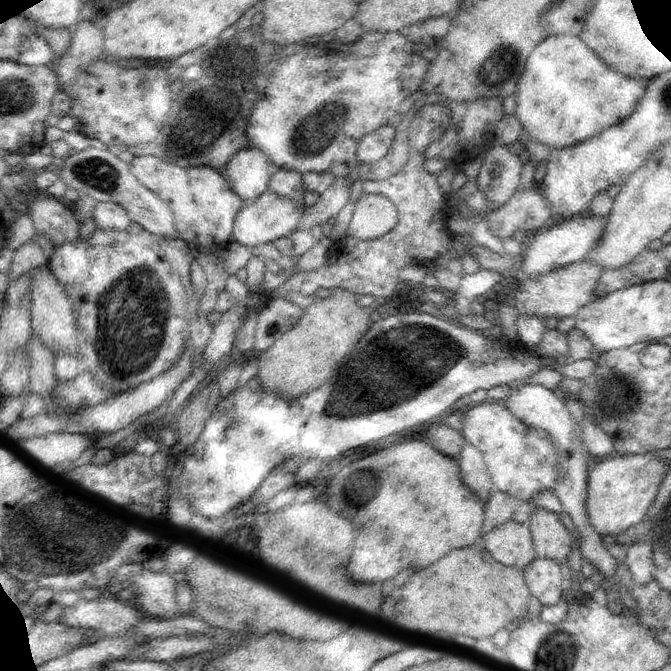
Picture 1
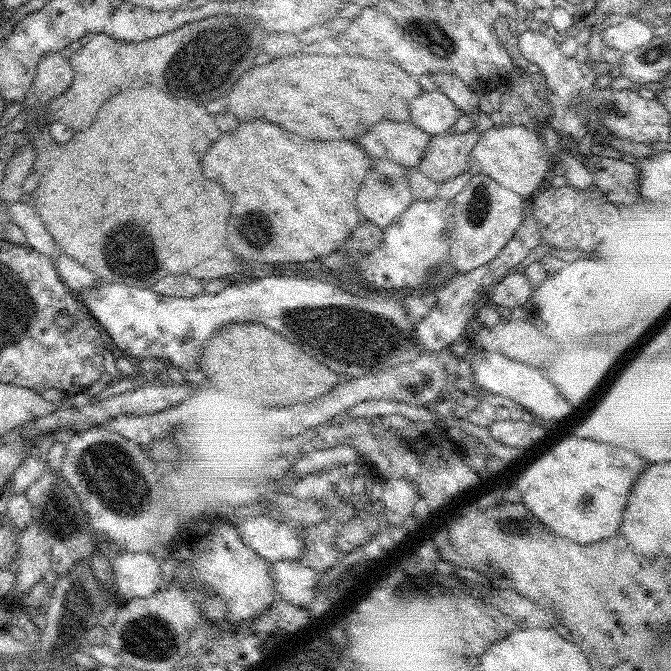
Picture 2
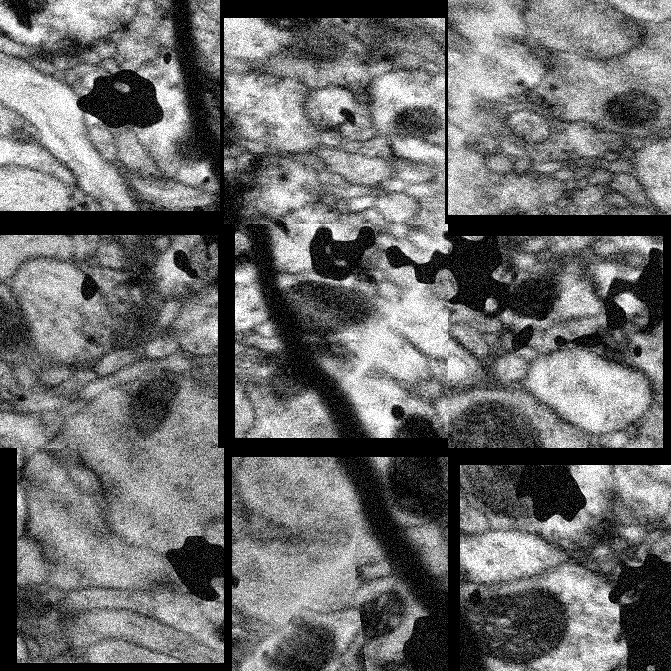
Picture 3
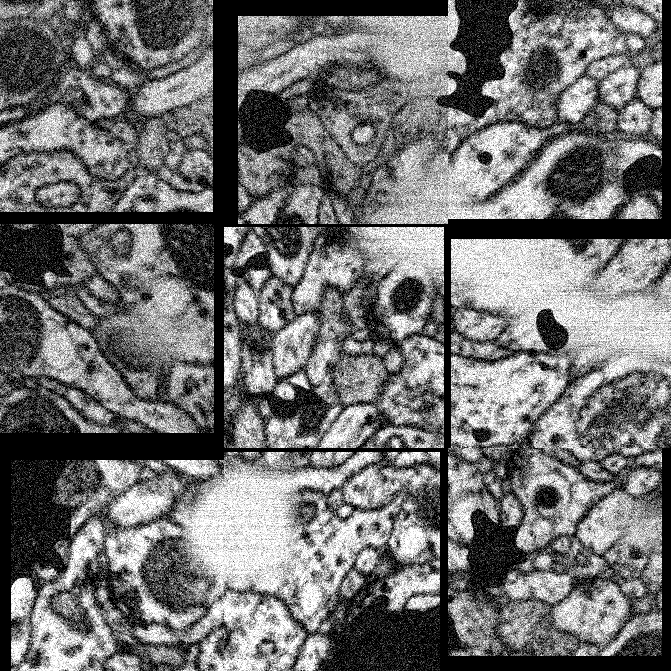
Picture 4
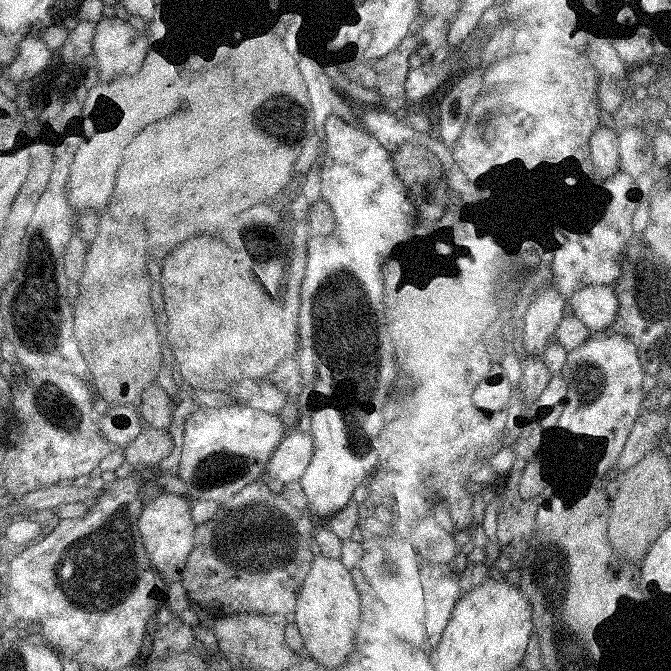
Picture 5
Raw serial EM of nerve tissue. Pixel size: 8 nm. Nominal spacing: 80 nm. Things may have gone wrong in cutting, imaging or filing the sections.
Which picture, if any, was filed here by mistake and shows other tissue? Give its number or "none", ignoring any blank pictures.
4

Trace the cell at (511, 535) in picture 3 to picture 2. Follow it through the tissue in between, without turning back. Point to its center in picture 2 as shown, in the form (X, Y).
(514, 155)

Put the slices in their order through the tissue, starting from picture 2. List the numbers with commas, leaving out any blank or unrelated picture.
2, 1, 5, 3

